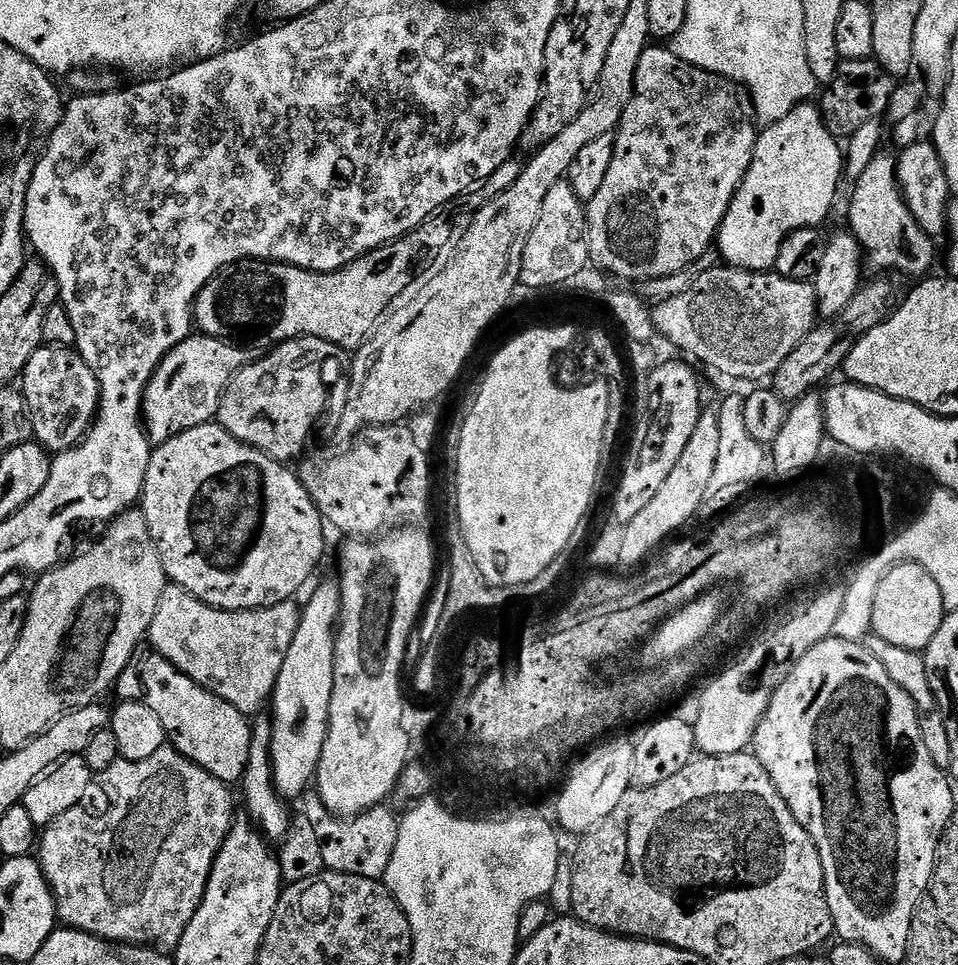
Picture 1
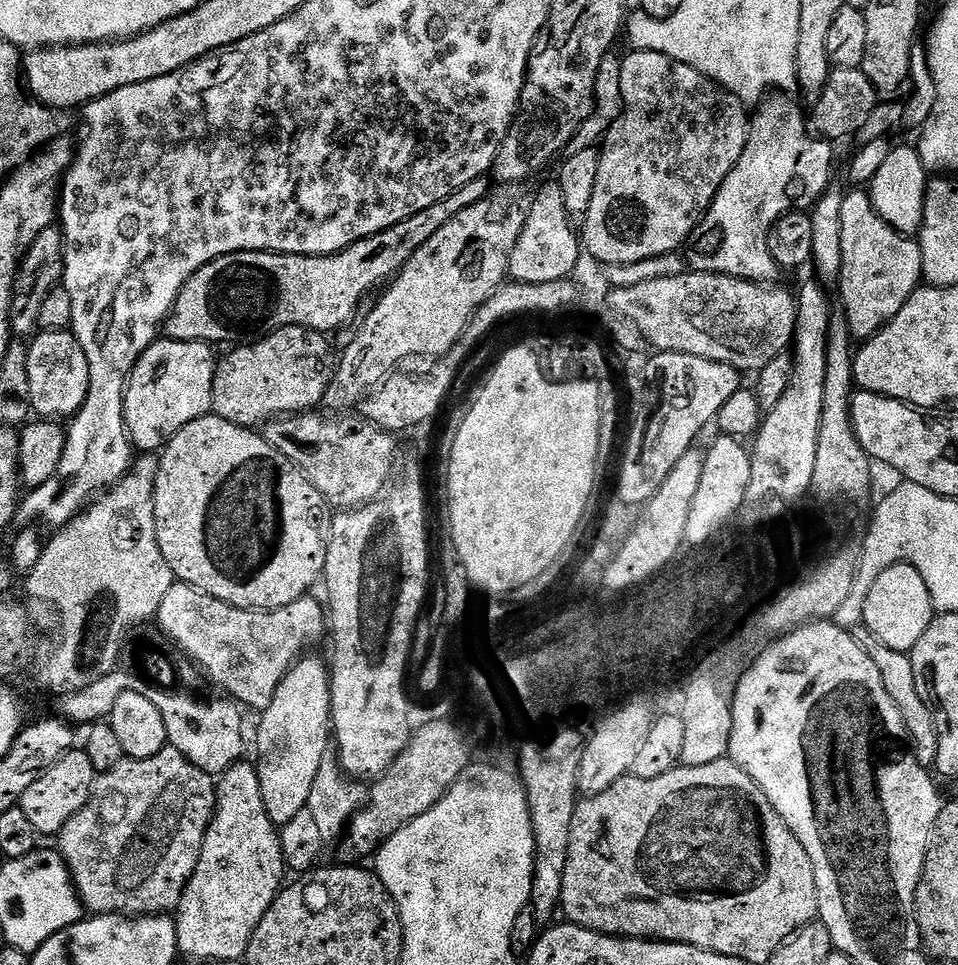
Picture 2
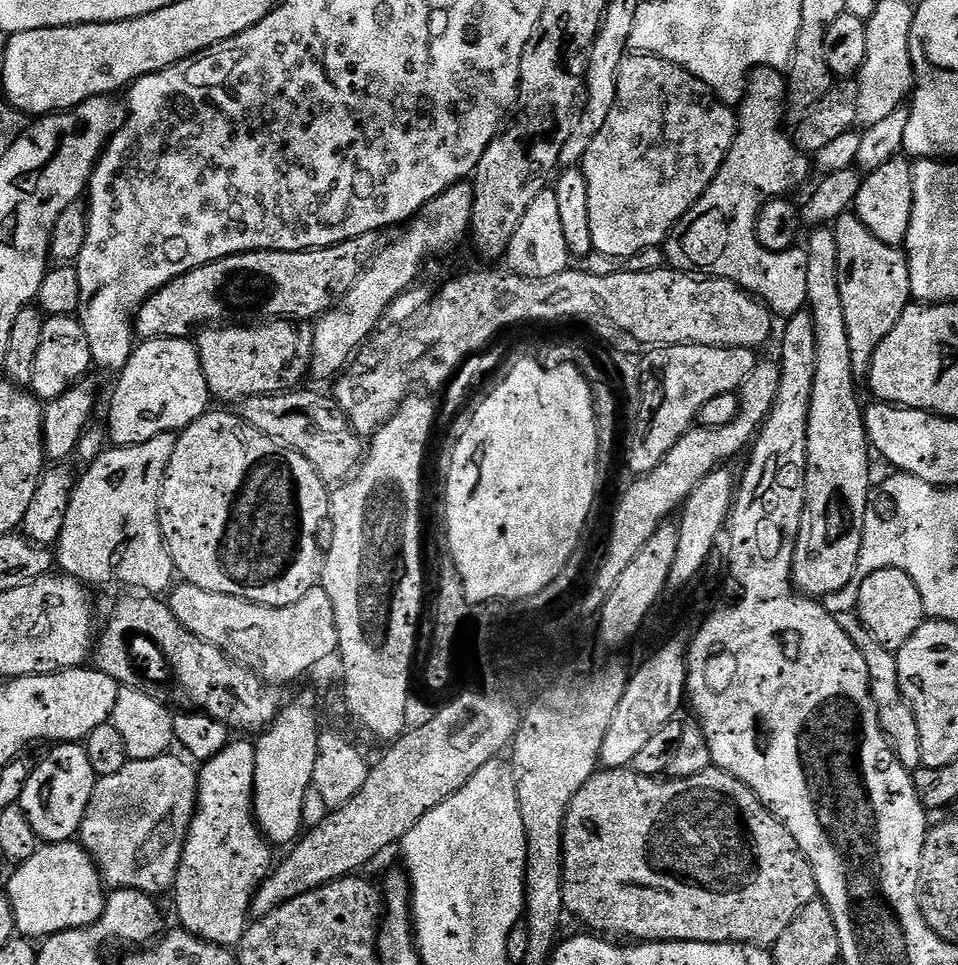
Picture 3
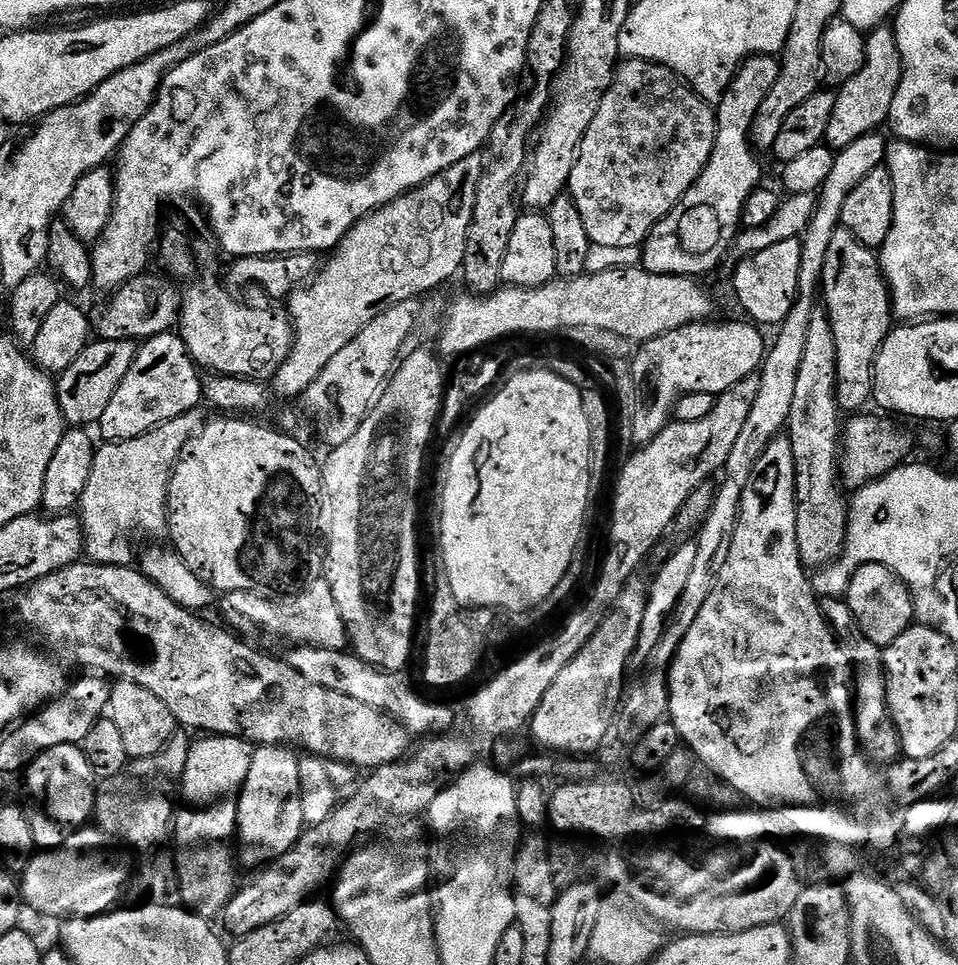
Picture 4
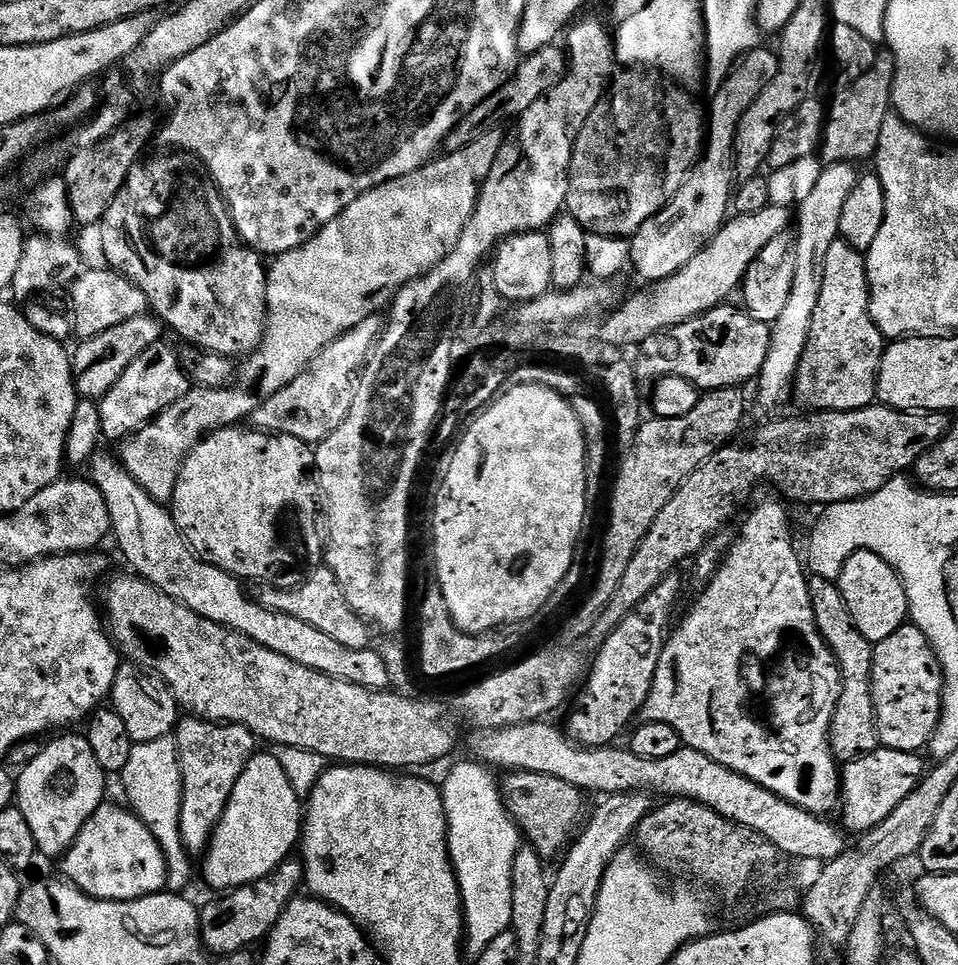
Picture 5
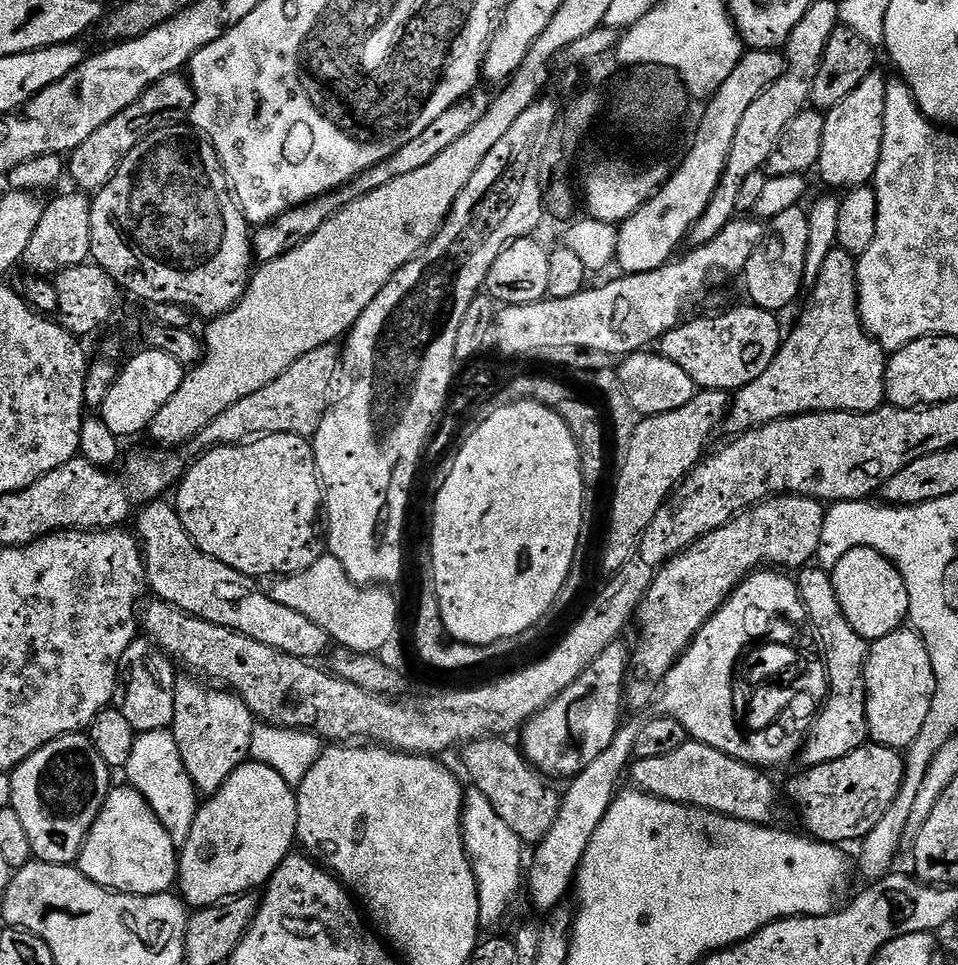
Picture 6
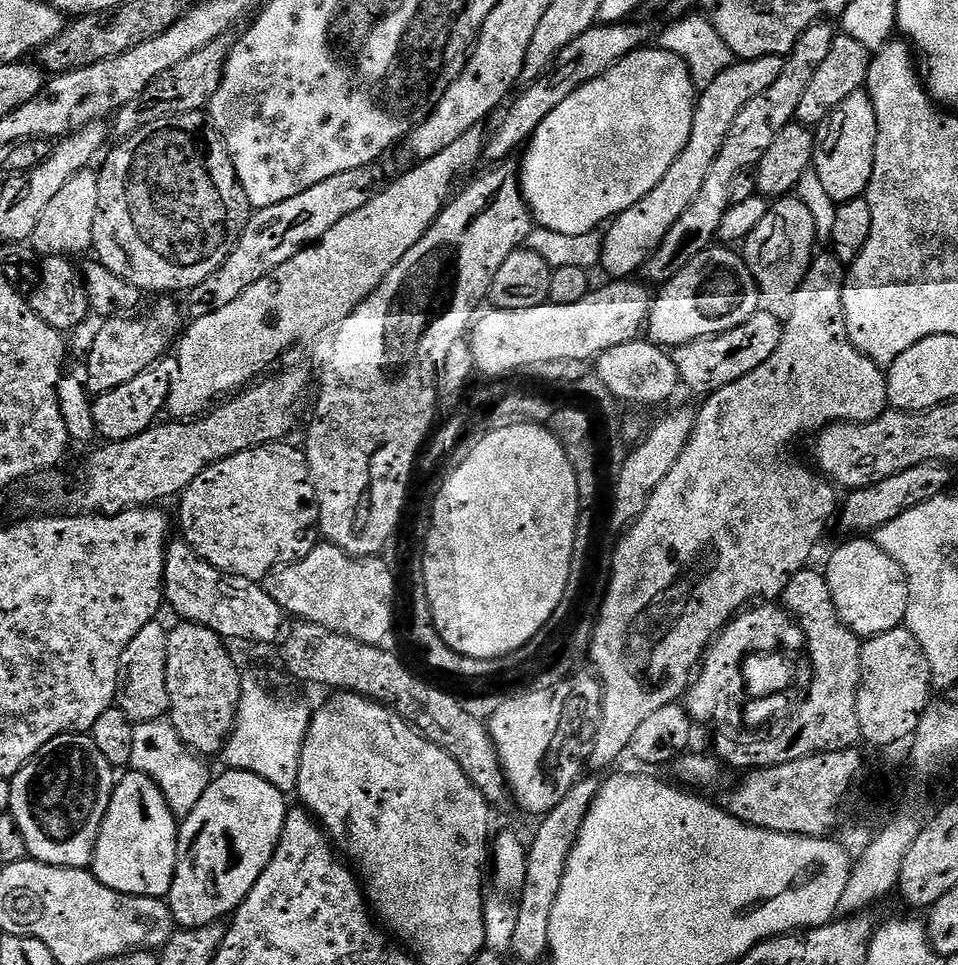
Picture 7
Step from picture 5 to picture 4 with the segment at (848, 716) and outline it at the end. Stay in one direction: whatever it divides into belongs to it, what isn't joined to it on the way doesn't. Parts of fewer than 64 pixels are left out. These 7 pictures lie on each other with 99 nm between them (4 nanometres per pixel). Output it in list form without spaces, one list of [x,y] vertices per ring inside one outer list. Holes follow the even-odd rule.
[[[828,598],[823,601],[822,607],[824,617],[832,625],[833,632],[837,637],[843,638],[850,649],[850,659],[854,669],[856,733],[860,739],[860,746],[873,765],[891,766],[901,759],[902,753],[900,751],[900,735],[892,721],[892,714],[888,710],[883,651],[874,642],[870,642],[870,638],[866,638],[860,633],[860,627],[856,625],[856,619],[850,610],[847,599]]]

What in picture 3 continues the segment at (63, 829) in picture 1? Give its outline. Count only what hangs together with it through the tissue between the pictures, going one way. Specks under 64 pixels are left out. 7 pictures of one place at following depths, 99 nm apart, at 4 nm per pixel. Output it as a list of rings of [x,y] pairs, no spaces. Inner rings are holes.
[[[176,754],[149,760],[129,760],[126,766],[122,766],[122,770],[118,770],[118,774],[97,779],[90,806],[86,806],[78,840],[92,856],[100,870],[100,879],[109,889],[129,888],[157,894],[156,892],[164,892],[167,888],[169,891],[175,885],[176,871],[188,837],[188,827],[196,812],[198,790],[197,769],[192,769],[193,765],[185,760],[179,760]]]

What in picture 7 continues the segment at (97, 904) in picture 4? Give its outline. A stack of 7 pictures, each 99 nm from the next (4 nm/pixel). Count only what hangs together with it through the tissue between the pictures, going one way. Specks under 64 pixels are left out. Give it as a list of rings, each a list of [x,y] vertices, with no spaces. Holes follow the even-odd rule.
[[[125,771],[117,779],[96,839],[96,853],[90,865],[92,875],[102,886],[127,896],[164,898],[176,876],[179,851],[178,818],[170,810],[160,787],[146,774]]]

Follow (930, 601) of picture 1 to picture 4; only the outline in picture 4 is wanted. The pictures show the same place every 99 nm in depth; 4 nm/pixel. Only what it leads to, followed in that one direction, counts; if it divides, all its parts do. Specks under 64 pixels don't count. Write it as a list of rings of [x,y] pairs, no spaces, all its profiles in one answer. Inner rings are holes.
[[[863,564],[858,568],[854,578],[850,578],[846,599],[860,633],[870,638],[870,642],[874,642],[881,650],[888,648],[898,634],[911,628],[914,623],[916,608],[912,604],[912,592],[894,570],[881,564]]]

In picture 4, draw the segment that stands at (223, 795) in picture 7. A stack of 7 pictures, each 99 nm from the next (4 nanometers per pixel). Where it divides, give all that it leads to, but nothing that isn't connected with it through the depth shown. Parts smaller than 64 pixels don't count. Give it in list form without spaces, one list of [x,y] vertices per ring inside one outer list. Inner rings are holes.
[[[260,746],[252,753],[250,774],[246,774],[246,782],[240,791],[238,802],[238,822],[236,835],[239,843],[244,843],[244,849],[239,849],[238,860],[241,865],[267,865],[275,861],[276,857],[286,854],[298,842],[300,833],[305,831],[306,825],[302,814],[302,798],[300,797],[300,783],[298,782],[298,766],[301,757],[288,746]]]

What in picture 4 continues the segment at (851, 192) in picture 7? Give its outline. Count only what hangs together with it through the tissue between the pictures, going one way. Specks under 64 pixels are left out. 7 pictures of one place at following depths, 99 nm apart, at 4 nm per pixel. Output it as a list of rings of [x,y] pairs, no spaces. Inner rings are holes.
[[[881,26],[873,28],[866,36],[866,62],[850,82],[839,85],[837,93],[837,104],[835,106],[835,116],[831,119],[828,127],[826,144],[833,150],[839,150],[858,142],[864,136],[869,136],[874,131],[883,129],[883,124],[889,123],[894,106],[894,98],[900,89],[900,83],[904,77],[904,63],[900,57],[900,51],[896,45],[896,34],[891,27]]]

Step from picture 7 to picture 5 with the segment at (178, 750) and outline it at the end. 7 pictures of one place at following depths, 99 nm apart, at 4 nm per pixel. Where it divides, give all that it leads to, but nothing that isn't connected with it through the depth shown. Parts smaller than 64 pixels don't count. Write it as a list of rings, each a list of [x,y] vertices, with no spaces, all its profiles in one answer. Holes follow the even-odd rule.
[[[163,736],[154,742],[133,743],[130,758],[118,780],[124,783],[127,807],[148,827],[150,834],[162,846],[166,860],[166,888],[173,894],[184,894],[192,880],[190,853],[182,842],[180,815],[182,814],[182,774],[178,762],[176,741],[172,736]]]

